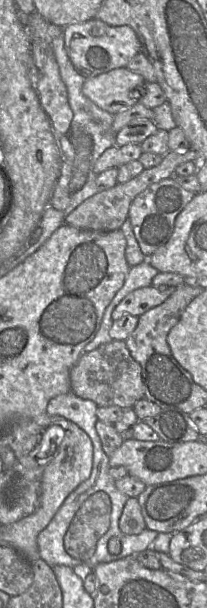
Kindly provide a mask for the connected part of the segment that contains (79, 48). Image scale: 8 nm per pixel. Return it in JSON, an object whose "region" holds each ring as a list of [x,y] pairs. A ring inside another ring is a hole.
{"region":[[[97,18],[67,25],[63,28],[63,37],[65,49],[74,68],[84,78],[126,67],[141,51],[141,43],[130,26],[111,26]]]}

